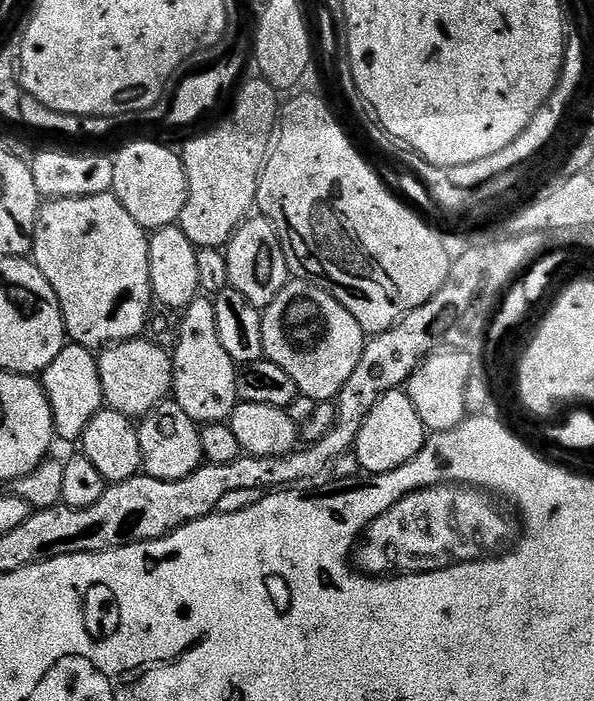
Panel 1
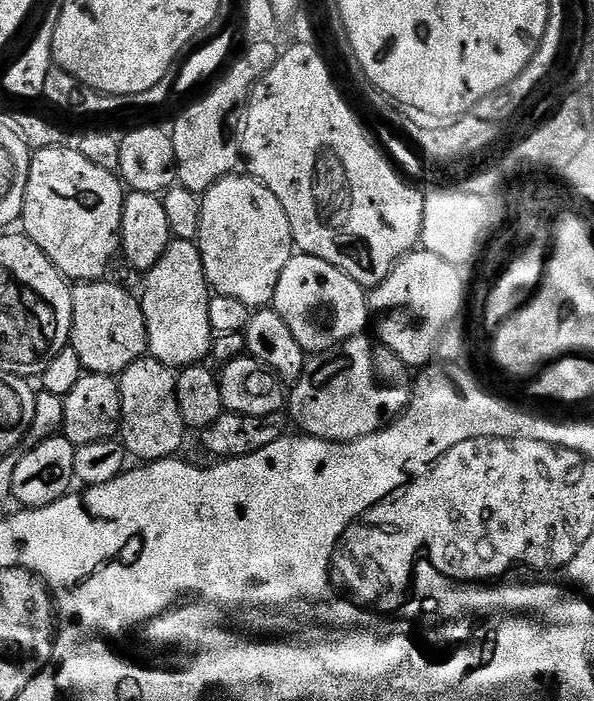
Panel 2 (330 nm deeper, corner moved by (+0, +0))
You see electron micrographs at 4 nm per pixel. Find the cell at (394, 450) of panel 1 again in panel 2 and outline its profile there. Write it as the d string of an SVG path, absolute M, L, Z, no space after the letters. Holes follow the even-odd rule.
M361 334L354 338L350 338L349 340L343 340L342 343L337 344L336 347L331 348L328 352L315 353L315 355L313 355L311 359L305 363L300 379L297 380L295 384L291 385L290 399L286 404L286 412L290 417L291 423L295 425L295 427L297 424L297 426L300 427L297 429L299 429L303 435L313 436L319 440L329 440L335 444L345 444L351 440L366 438L370 434L374 434L375 432L379 432L380 429L388 427L388 425L391 424L405 408L407 408L408 401L412 398L412 384L410 383L410 376L408 380L408 375L410 375L409 369L402 361L400 361L399 358L397 358L395 354L391 352L390 349L383 346L377 346L371 339L368 341L366 337L367 335Z

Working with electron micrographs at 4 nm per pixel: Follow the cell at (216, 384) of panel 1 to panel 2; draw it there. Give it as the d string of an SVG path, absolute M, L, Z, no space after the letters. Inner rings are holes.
M173 239L143 280L144 296L141 295L139 301L148 335L147 355L151 359L162 362L167 368L179 370L207 361L211 348L212 356L220 366L245 355L243 332L222 334L214 339L208 313L210 285L204 277L199 243Z

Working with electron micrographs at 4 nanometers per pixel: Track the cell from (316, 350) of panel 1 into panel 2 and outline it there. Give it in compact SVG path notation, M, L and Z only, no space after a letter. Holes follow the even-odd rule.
M303 254L293 255L292 260L286 262L286 270L282 270L282 278L278 278L271 307L276 309L282 322L286 322L290 334L294 334L294 342L298 342L298 346L302 346L306 354L328 352L343 340L361 335L365 331L364 327L369 327L370 324L365 288L342 270L330 266L330 262L322 262L322 258Z

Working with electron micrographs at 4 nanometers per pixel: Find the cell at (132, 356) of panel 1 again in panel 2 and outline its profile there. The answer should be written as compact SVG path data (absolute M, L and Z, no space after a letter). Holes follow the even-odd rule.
M105 278L73 283L71 290L71 348L78 354L85 373L119 377L148 350L146 322L139 299L132 297L125 285L112 285Z

